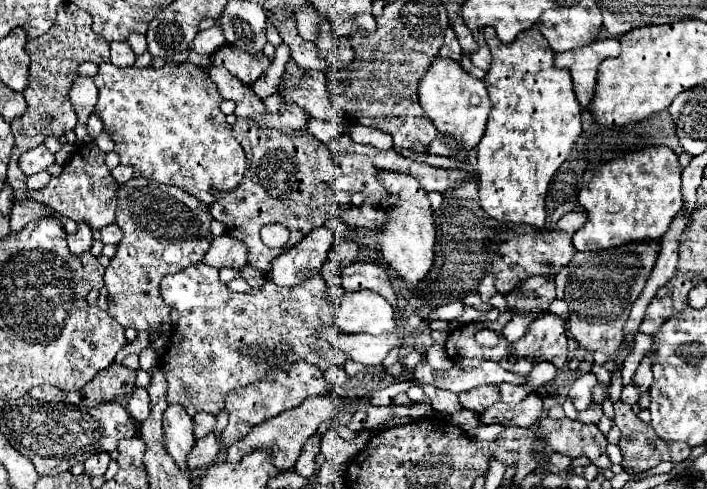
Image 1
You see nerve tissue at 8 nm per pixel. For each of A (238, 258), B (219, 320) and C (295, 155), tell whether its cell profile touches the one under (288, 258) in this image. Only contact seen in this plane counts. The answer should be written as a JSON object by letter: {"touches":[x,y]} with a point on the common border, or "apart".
{"A":"apart","B":{"touches":[291,285]},"C":{"touches":[292,246]}}

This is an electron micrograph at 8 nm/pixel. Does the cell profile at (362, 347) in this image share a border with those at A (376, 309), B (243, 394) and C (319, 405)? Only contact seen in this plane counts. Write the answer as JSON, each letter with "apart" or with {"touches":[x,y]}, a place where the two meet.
{"A":{"touches":[360,332]},"B":"apart","C":"apart"}

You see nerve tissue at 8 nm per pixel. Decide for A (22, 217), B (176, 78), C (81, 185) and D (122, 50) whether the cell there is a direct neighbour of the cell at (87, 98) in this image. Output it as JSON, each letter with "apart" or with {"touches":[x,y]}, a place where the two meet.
{"A":{"touches":[70,101]},"B":{"touches":[97,92]},"C":{"touches":[84,143]},"D":"apart"}

